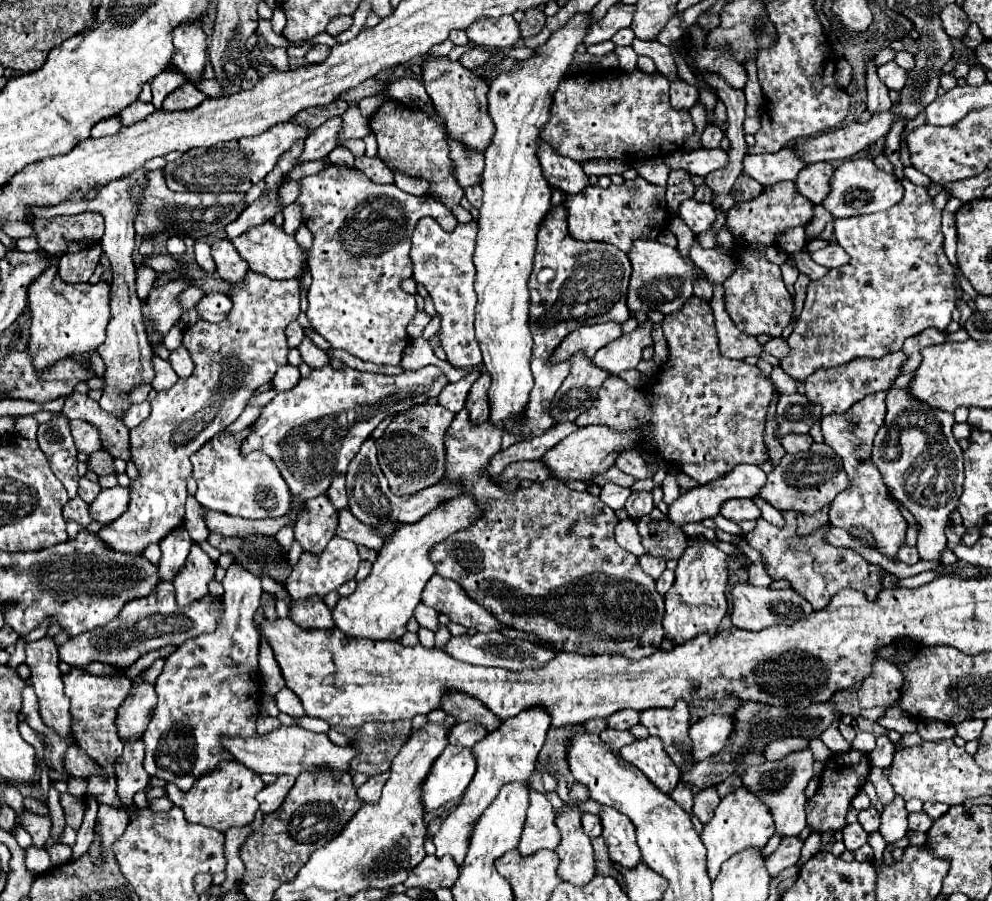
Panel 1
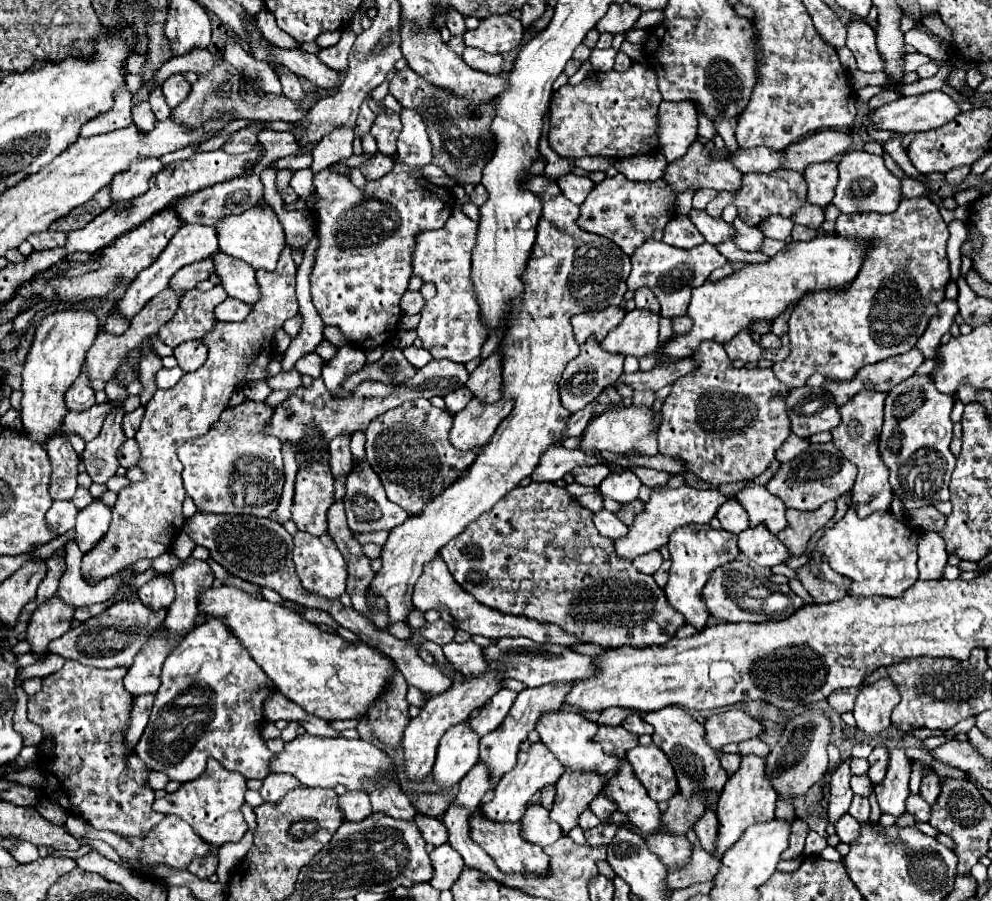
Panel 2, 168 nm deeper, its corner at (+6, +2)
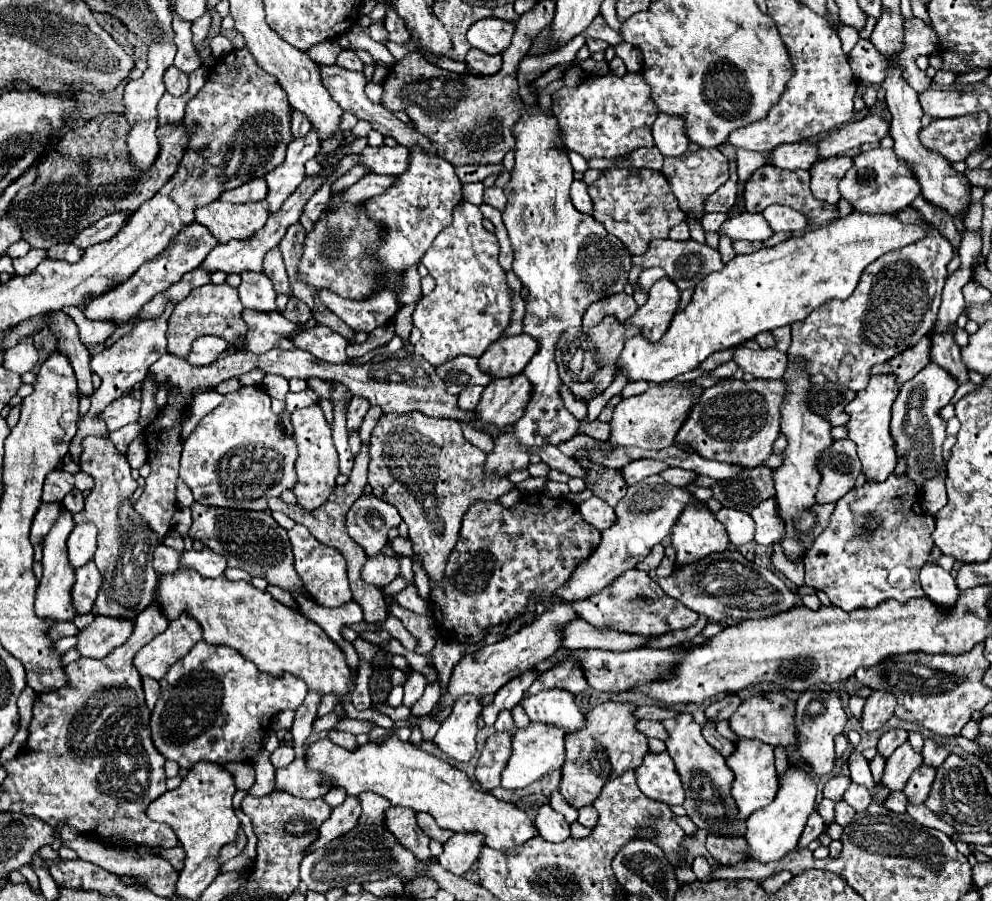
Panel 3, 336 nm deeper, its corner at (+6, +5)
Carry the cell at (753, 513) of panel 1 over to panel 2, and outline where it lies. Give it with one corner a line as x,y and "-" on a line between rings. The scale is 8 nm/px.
727,501
725,505
721,505
721,509
717,511
717,519
721,521
721,527
725,531
731,531
735,535
749,529
749,519
745,517
745,511
737,501

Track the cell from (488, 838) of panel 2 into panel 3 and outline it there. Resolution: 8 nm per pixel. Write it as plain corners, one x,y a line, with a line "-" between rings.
397,736
387,738
383,744
363,744
357,750
345,750
329,738
319,738
305,750
305,764
309,770
317,770
325,782
345,788
349,796
375,792
387,798
393,806
407,806
415,812
431,814
441,828
451,832
483,834
485,846
495,850
517,848
537,836
537,828
525,810
511,802
497,800
491,792
477,790
461,770
415,748
411,742
399,740

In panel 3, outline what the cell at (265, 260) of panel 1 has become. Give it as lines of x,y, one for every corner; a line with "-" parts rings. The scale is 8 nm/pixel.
211,202
195,210
197,222
201,222
219,244
229,240
249,240
269,218
269,204
249,202
249,204
227,204

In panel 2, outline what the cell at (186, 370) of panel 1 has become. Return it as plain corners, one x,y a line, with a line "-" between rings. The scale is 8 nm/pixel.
185,341
175,347
175,359
185,373
197,371
207,361
207,345
203,341

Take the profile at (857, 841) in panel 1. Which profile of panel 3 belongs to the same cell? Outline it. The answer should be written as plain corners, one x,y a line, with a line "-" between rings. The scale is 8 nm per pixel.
837,802
835,804
835,822
839,824
839,826
847,826
849,822
851,822
851,818
853,818
853,814
855,814
855,810
847,804
847,802

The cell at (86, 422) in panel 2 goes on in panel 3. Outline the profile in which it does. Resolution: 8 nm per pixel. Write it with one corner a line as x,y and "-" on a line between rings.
121,396
113,400
101,412
101,420
105,422
105,426
109,426
109,432
115,432
125,424
133,424
137,422
137,418
139,418
139,400
131,396

